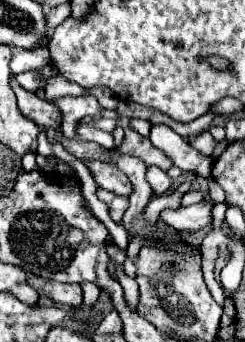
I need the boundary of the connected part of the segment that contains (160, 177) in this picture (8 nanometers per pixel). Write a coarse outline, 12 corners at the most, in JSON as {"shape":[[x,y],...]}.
{"shape":[[156,166],[146,168],[146,180],[156,196],[170,188],[172,180]]}

